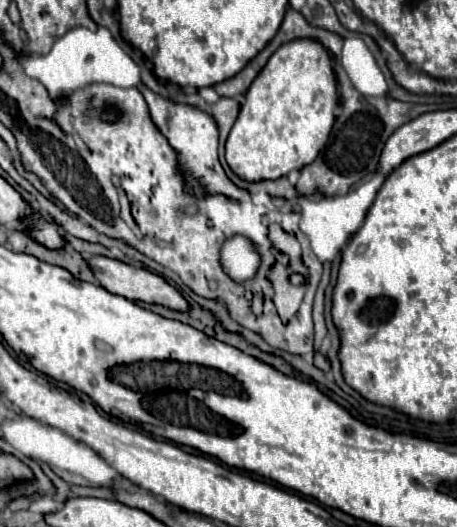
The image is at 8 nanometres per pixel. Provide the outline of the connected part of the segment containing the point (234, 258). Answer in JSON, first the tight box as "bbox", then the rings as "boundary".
{"bbox":[220,235,260,283],"boundary":[[[240,235],[226,241],[222,245],[220,255],[222,255],[224,271],[238,283],[252,279],[260,265],[260,255],[254,251],[252,243]]]}

